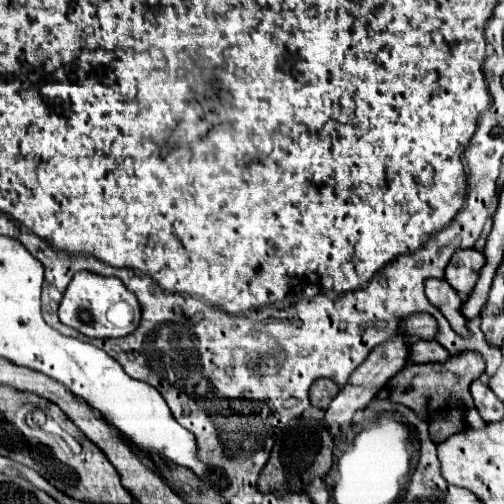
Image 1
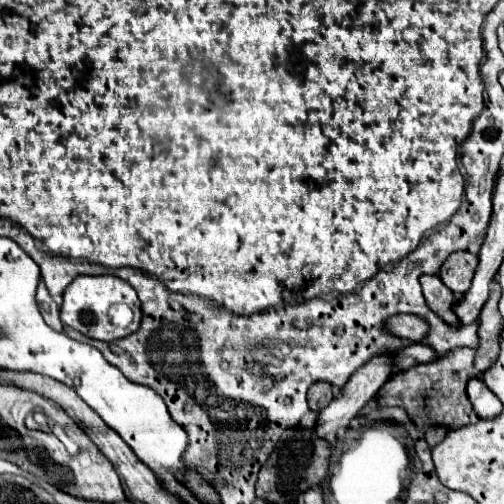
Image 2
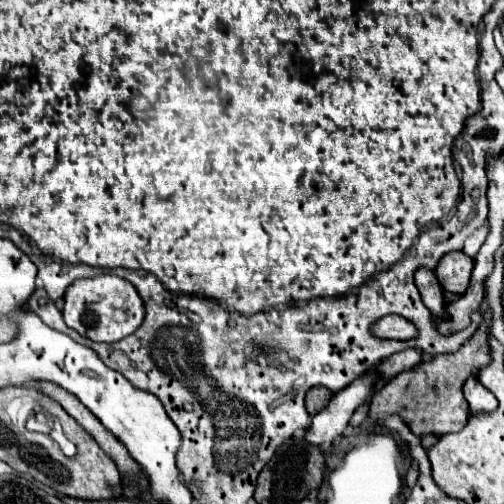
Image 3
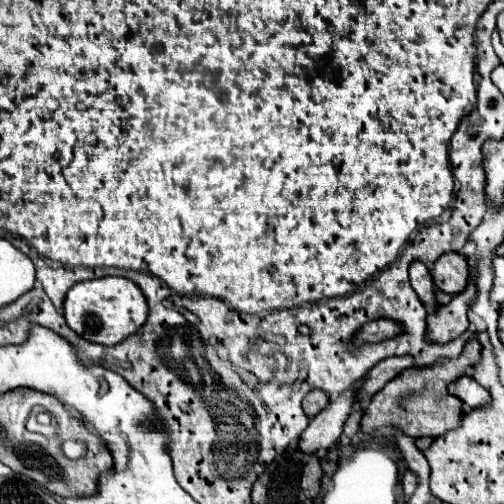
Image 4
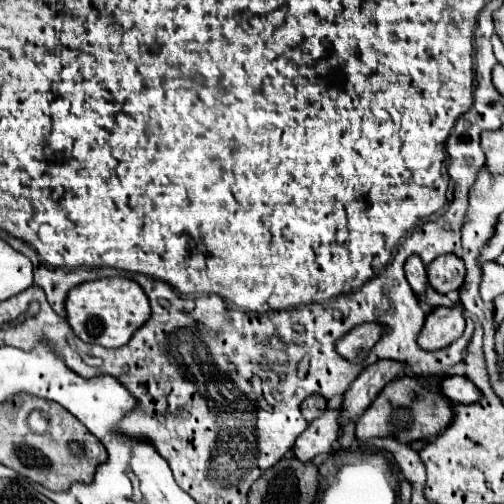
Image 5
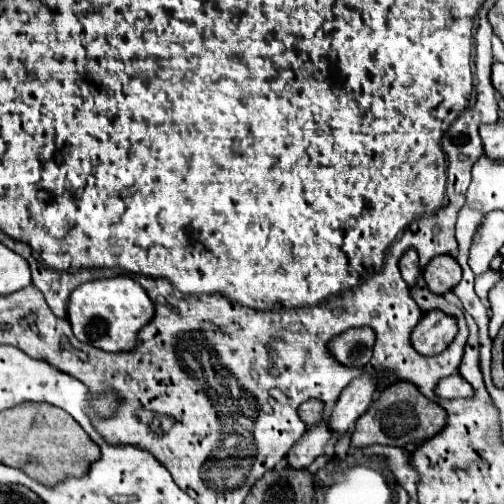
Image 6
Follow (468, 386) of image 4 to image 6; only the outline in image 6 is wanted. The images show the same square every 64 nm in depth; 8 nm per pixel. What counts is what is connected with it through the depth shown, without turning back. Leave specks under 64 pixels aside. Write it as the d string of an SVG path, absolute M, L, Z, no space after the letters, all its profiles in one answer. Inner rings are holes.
M458 374L442 378L436 386L436 396L440 398L470 398L472 386Z

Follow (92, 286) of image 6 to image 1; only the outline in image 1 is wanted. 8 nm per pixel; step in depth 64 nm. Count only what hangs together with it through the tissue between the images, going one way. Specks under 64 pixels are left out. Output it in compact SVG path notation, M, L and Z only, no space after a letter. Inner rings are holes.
M78 272L72 282L68 284L64 298L60 302L60 310L58 316L66 326L76 328L78 332L82 332L84 336L90 338L120 338L126 336L130 332L136 330L136 326L128 326L128 328L114 328L114 324L110 324L106 320L106 310L118 302L118 300L126 300L132 308L134 308L134 316L136 316L136 326L140 320L140 304L136 300L136 296L122 284L122 280L114 278L114 276L98 276L92 272Z

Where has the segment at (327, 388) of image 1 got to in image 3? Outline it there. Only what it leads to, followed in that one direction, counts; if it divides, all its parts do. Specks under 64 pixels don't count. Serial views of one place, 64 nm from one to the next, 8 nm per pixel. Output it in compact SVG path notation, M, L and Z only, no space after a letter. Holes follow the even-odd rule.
M312 388L312 390L308 390L308 394L306 394L306 410L308 410L308 414L316 414L316 412L320 412L328 402L330 402L330 398L332 398L332 394L326 390L326 388Z

